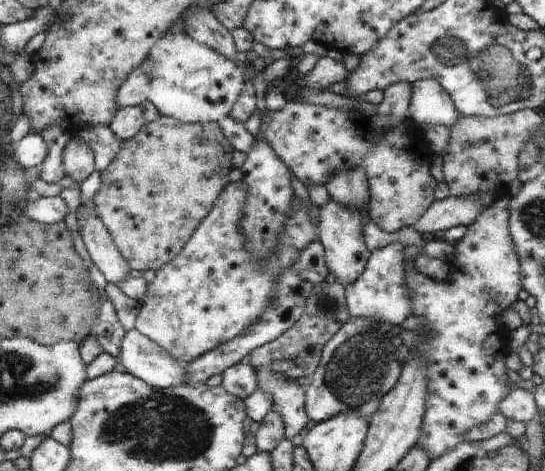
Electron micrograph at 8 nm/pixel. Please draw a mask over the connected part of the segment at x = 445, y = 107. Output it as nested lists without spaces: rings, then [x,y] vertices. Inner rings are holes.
[[[423,79],[411,83],[411,94],[408,94],[408,118],[416,126],[441,125],[449,129],[459,117],[449,94],[435,80]]]

